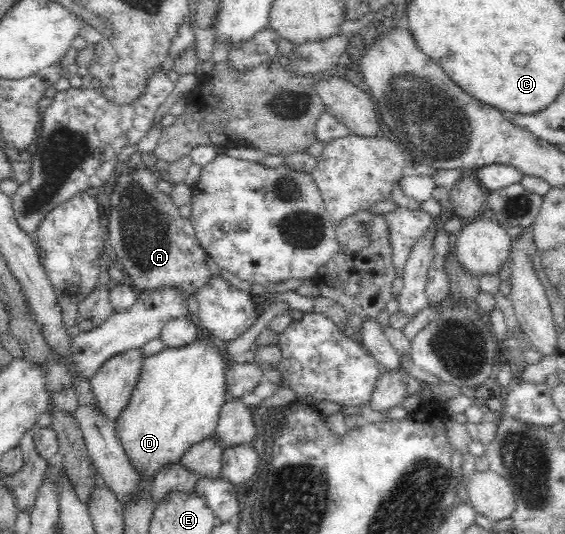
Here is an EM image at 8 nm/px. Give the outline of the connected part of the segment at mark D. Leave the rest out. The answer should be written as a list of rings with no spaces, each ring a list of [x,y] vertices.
[[[199,335],[195,340],[191,341],[189,345],[183,345],[183,347],[164,347],[160,352],[150,356],[145,356],[143,360],[142,372],[139,381],[136,383],[132,396],[125,406],[125,409],[119,414],[119,417],[115,420],[117,437],[120,437],[121,444],[128,455],[129,461],[133,464],[133,467],[138,473],[144,473],[146,477],[155,475],[155,471],[167,463],[177,463],[180,457],[185,454],[193,445],[197,442],[201,442],[206,438],[213,437],[216,432],[216,425],[218,424],[218,413],[220,407],[227,401],[226,399],[226,381],[225,372],[230,361],[226,353],[221,353],[221,349],[213,342],[213,337],[210,335]]]

